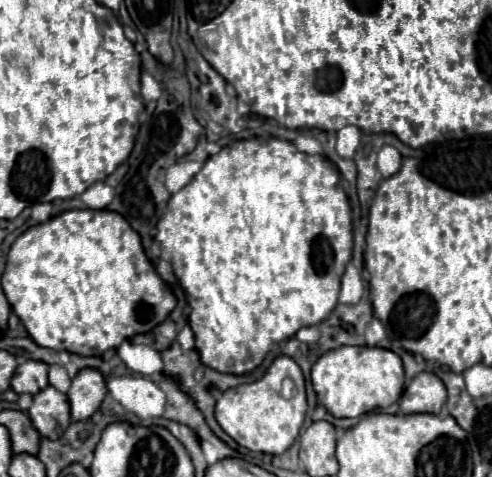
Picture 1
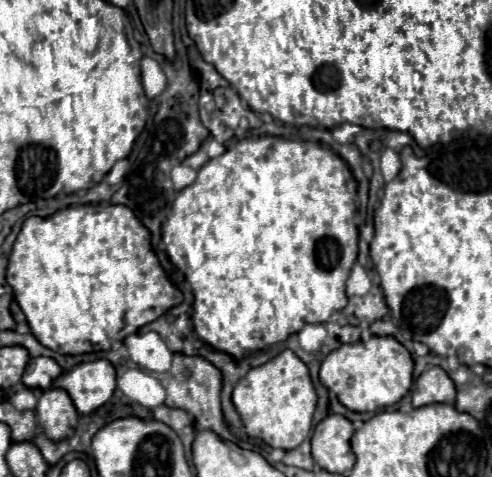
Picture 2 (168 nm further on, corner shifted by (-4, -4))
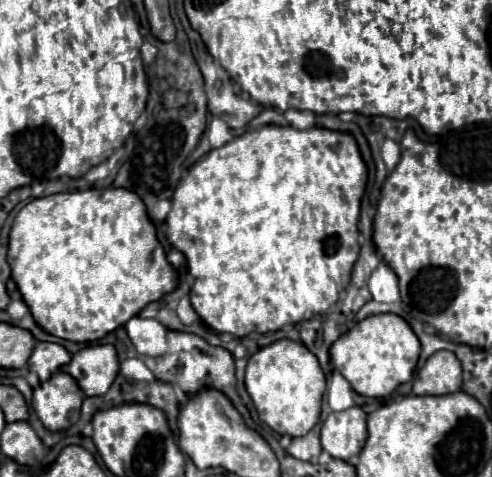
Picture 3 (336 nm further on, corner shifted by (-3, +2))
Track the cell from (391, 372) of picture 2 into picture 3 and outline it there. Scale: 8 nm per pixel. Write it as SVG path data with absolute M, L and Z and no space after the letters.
M379 314L365 318L347 334L339 336L329 350L329 358L331 366L341 372L341 376L357 394L369 398L385 398L399 384L405 384L413 378L419 352L421 344L403 318L395 314Z

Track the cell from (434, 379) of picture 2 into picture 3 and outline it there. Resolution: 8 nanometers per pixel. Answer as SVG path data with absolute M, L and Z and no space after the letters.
M435 352L413 380L413 394L451 394L461 390L461 366L453 352Z

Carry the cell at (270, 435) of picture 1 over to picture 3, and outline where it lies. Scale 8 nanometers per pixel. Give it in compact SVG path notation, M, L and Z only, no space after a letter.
M277 340L249 358L245 370L245 388L259 412L261 422L265 422L277 434L297 438L305 436L319 420L325 376L317 358L301 342Z

